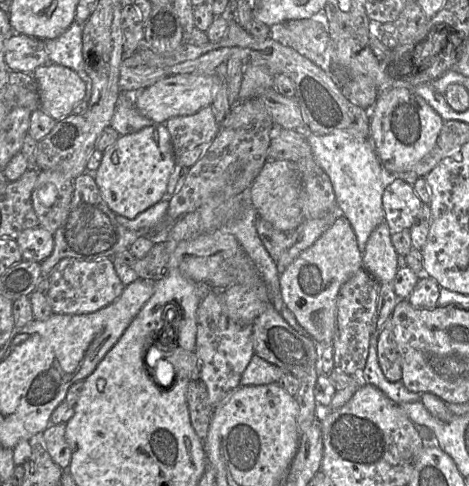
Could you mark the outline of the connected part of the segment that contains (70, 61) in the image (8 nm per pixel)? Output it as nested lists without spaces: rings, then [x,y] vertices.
[[[76,20],[59,37],[46,40],[45,47],[49,63],[65,66],[77,72],[81,77],[87,77],[84,71],[84,59],[82,54],[82,23]]]

